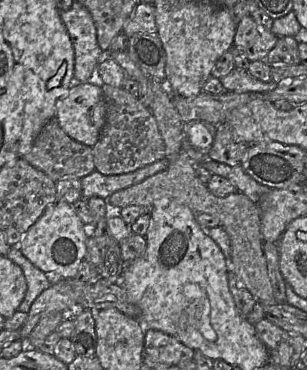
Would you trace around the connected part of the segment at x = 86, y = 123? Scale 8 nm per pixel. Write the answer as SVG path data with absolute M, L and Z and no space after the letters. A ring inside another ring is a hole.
M91 82L73 84L67 95L56 102L56 117L63 131L75 141L93 147L106 122L106 104L103 88Z

